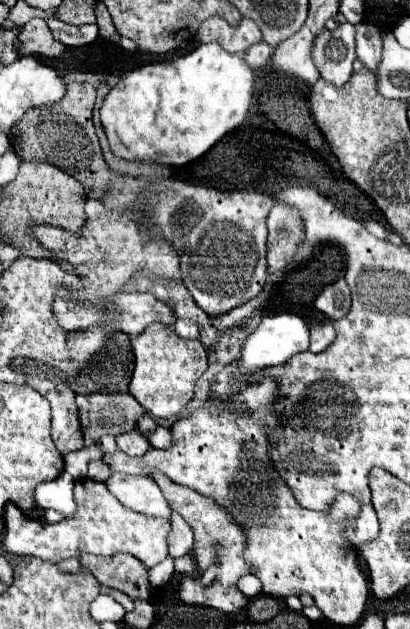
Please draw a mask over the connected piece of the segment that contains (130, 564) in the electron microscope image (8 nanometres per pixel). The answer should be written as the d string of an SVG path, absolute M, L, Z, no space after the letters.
M116 553L112 557L82 555L80 563L100 581L100 585L122 591L130 599L150 599L152 587L146 575L148 569L136 557L126 553Z

